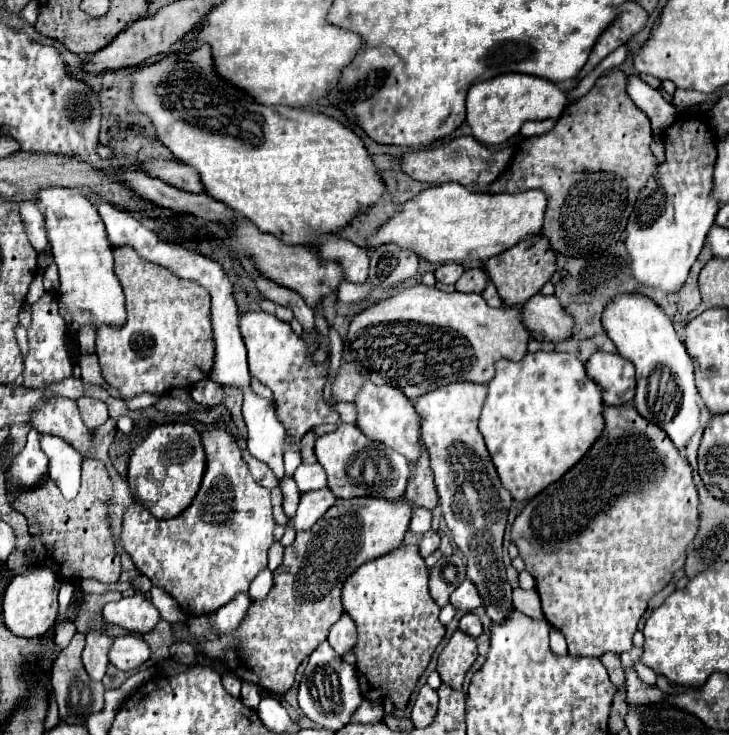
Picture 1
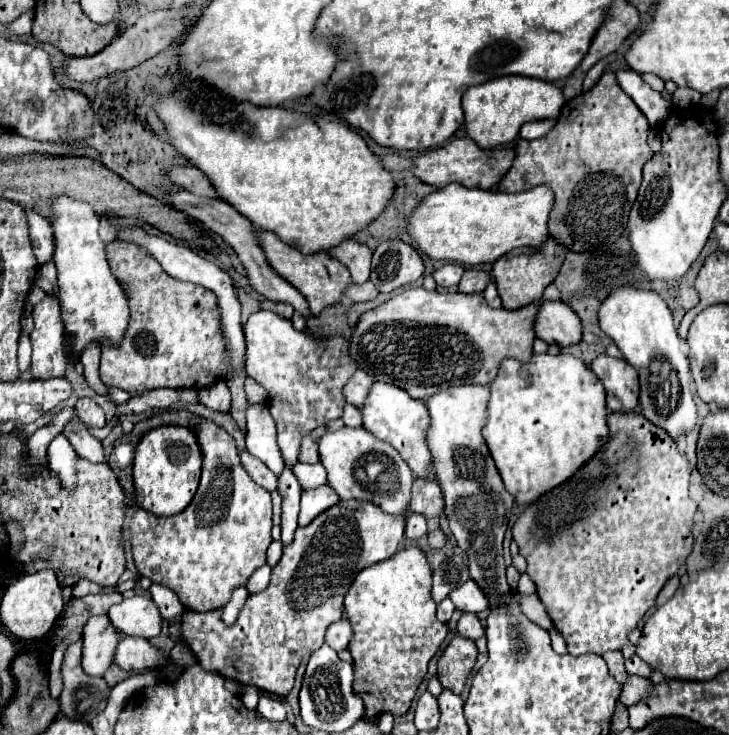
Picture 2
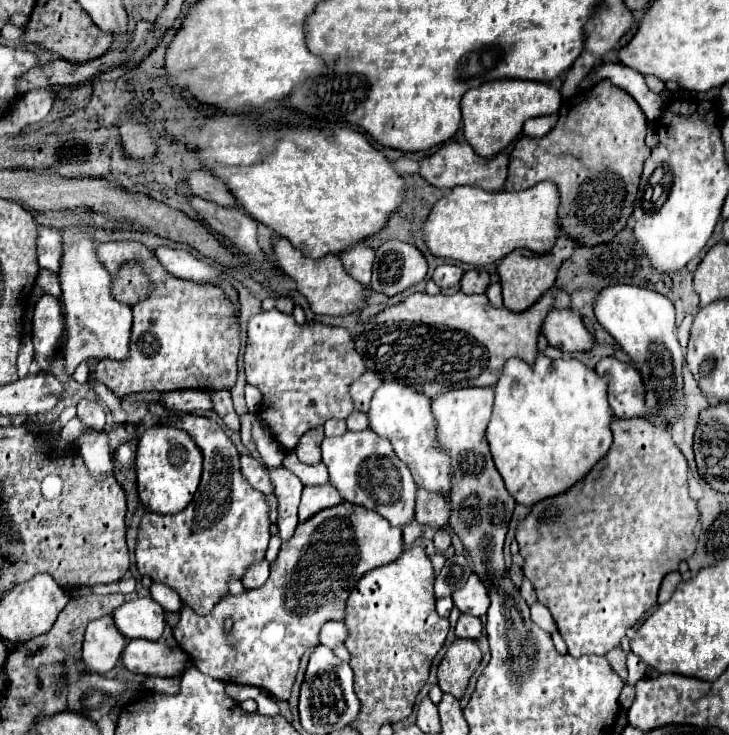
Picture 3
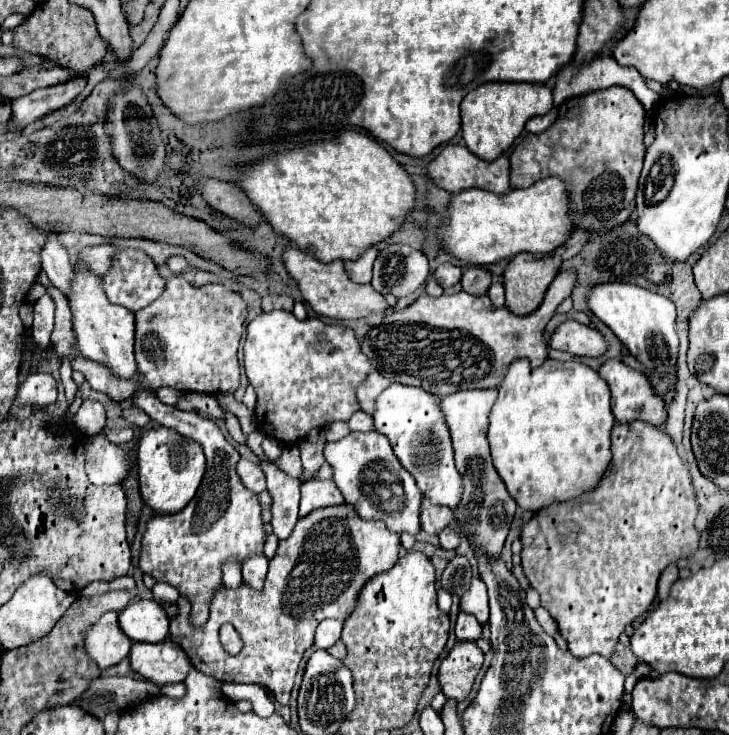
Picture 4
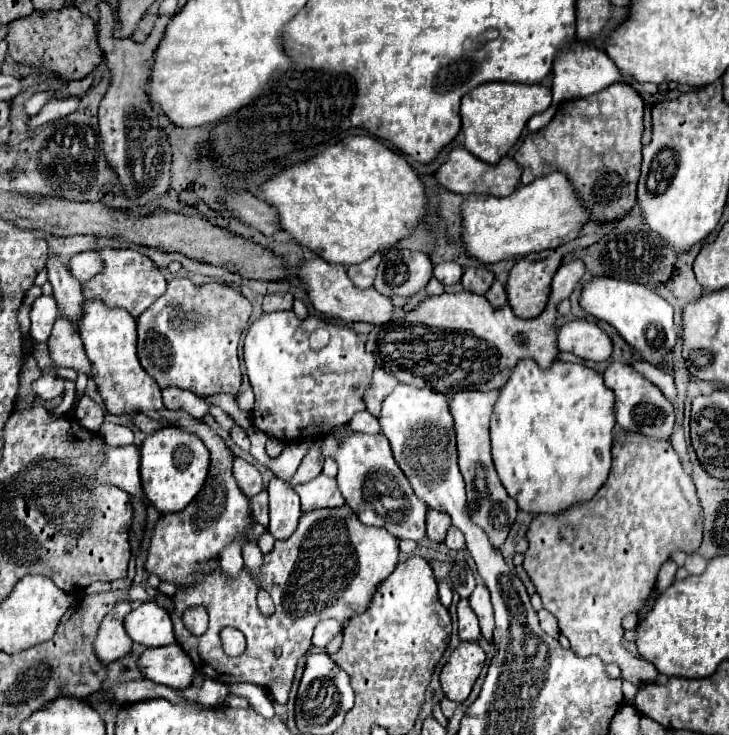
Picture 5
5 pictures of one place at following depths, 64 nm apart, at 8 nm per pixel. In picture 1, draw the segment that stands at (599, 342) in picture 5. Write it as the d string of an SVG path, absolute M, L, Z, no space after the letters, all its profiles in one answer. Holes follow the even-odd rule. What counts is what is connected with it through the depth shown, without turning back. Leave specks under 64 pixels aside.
M534 294L520 306L522 324L538 342L558 342L572 334L572 318L562 310L556 296Z

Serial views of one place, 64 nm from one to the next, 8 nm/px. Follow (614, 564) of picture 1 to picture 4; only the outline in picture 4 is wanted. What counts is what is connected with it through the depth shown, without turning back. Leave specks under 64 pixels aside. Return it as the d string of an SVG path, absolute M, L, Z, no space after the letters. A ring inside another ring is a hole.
M634 420L628 424L614 424L612 428L612 460L604 472L604 476L600 478L598 486L590 492L584 492L578 498L570 498L566 502L554 502L546 508L540 508L538 512L534 512L534 516L522 526L520 532L520 540L522 540L522 568L526 578L530 580L532 588L540 594L540 602L542 606L550 612L550 616L556 620L560 634L566 638L568 642L568 650L576 656L576 658L584 658L590 654L600 654L604 658L610 658L618 646L618 636L626 630L626 626L630 626L638 616L646 614L648 608L652 606L654 598L656 598L656 590L658 590L658 578L664 572L666 566L676 564L680 558L688 558L696 552L698 548L698 532L696 532L696 516L698 516L698 504L694 498L694 488L692 488L692 480L690 480L690 472L684 466L672 438L660 430L654 428L648 422L642 420Z

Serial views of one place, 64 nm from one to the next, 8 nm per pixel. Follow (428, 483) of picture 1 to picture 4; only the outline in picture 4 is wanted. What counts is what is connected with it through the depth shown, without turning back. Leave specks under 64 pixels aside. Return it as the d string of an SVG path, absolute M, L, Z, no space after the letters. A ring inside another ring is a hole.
M422 498L420 506L420 524L428 534L438 534L454 520L454 512L448 506L438 506L430 498Z

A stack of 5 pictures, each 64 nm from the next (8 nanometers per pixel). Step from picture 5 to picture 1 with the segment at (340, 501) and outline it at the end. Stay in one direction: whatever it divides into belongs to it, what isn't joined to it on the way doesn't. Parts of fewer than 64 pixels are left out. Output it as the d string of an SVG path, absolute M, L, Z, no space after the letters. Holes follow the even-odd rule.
M322 488L320 492L302 494L298 510L296 510L296 516L292 520L294 530L300 532L300 530L312 528L334 502L336 502L336 496L328 488Z

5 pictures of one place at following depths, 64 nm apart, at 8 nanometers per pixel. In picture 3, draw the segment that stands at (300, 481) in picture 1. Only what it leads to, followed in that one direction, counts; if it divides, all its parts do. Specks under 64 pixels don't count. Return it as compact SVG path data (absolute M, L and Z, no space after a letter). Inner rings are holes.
M292 452L292 456L286 454L284 466L286 466L290 472L294 472L294 474L302 480L304 486L320 486L320 484L328 482L328 470L326 470L324 464L316 464L316 466L302 464L302 462L294 456L294 452Z

